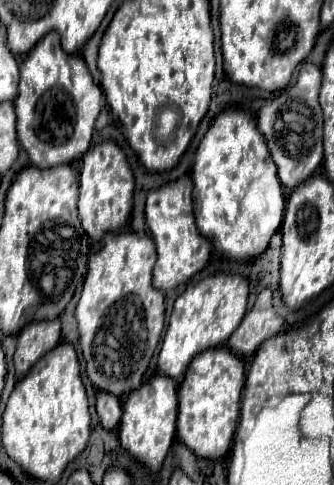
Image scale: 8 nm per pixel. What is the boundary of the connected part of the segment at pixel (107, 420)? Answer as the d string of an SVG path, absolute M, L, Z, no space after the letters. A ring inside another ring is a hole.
M97 393L97 415L103 429L117 429L121 419L121 401L111 393Z

